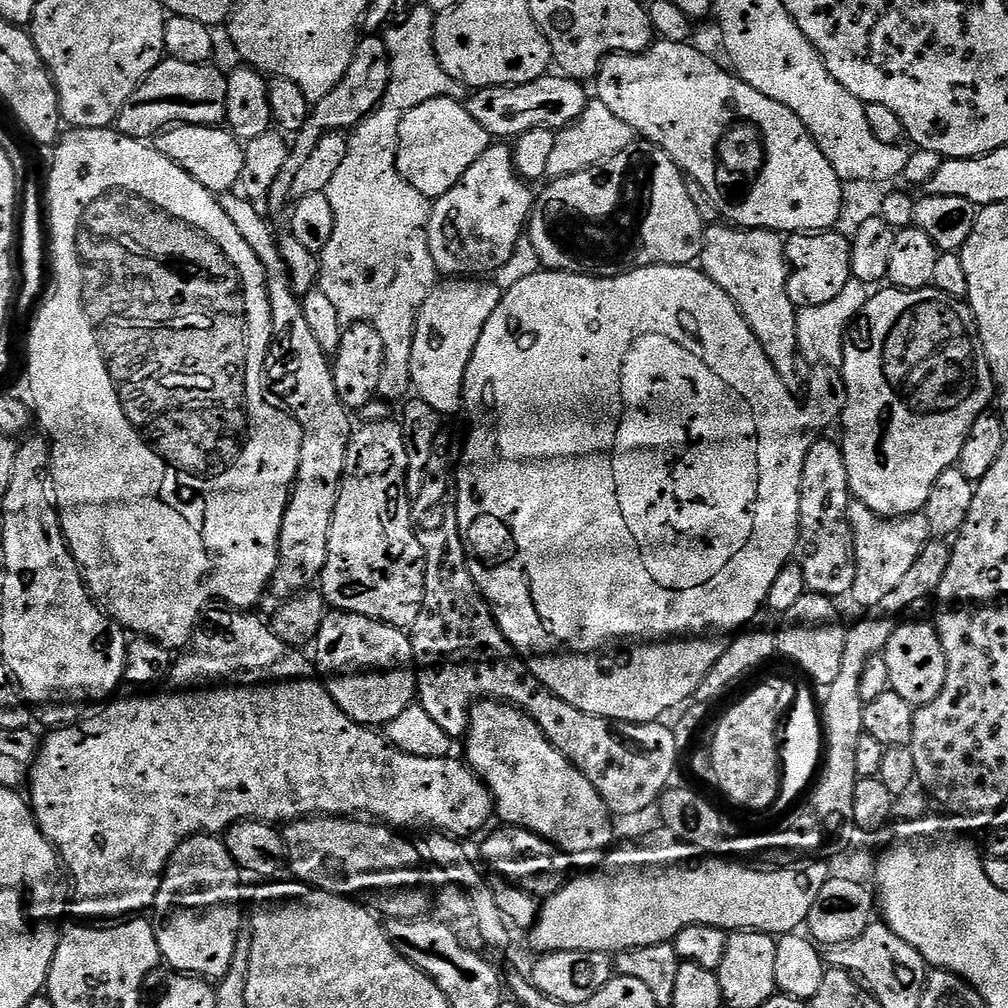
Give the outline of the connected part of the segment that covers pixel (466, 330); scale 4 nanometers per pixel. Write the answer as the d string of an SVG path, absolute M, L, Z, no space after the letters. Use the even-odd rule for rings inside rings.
M448 278L432 288L421 306L411 347L412 385L417 397L438 410L440 415L461 411L465 372L482 330L498 308L503 293L504 290L492 280Z

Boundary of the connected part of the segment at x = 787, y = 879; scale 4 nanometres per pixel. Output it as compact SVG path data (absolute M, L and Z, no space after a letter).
M675 838L667 839L656 840L653 844L613 847L599 868L587 874L576 874L580 876L573 875L558 891L547 897L541 903L536 924L527 933L536 954L574 950L615 954L642 946L658 946L675 941L676 936L686 930L686 926L714 926L729 934L766 932L769 936L779 938L805 927L810 909L814 902L818 902L822 886L826 886L830 879L827 866L816 864L824 862L808 862L800 866L805 868L780 866L775 870L759 872L756 868L747 868L744 865L747 863L732 858L719 860L716 854L709 855L712 856L709 860L692 860L698 856L697 849Z

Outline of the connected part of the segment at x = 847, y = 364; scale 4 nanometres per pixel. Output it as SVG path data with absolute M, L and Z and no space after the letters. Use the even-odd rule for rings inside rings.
M895 286L881 287L880 293L869 295L865 306L856 316L854 323L847 329L844 341L844 362L842 371L848 391L848 404L845 406L842 427L844 426L844 461L846 462L846 474L848 475L848 488L858 502L870 506L874 514L899 518L913 514L923 513L926 502L930 498L930 490L934 482L938 482L942 470L953 467L957 463L962 448L966 445L971 428L975 420L984 412L989 411L994 400L994 385L992 383L992 371L984 357L984 347L980 341L980 331L976 328L976 319L972 308L963 299L946 295L942 290L934 287L905 290Z

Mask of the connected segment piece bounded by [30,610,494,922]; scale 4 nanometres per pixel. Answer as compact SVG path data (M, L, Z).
M224 610L220 616L220 628L221 632L216 632L213 636L208 636L204 640L204 644L200 644L196 648L196 652L193 650L185 651L183 654L175 657L174 663L166 677L166 683L163 685L164 692L156 692L153 696L124 696L121 700L113 699L111 702L105 703L104 708L97 716L88 716L81 724L68 724L65 728L56 726L51 729L52 732L47 737L43 737L40 745L39 752L36 753L36 759L32 761L30 765L30 771L32 771L32 796L30 795L30 807L32 814L35 816L38 826L42 830L42 834L50 841L50 843L56 845L56 851L62 861L63 867L66 872L72 875L72 880L76 883L76 912L88 922L112 922L117 918L132 918L137 914L144 914L144 912L153 907L158 898L158 890L162 886L164 881L164 871L168 865L168 859L174 854L174 850L178 850L178 846L182 842L186 842L186 838L191 836L198 836L201 834L223 834L227 832L231 824L236 824L240 820L263 820L265 824L271 824L273 826L283 825L285 822L291 822L293 820L302 820L310 816L347 816L349 818L371 818L373 821L387 824L389 828L397 830L408 830L404 828L424 828L423 830L431 830L434 832L445 832L447 836L455 836L457 838L465 838L464 836L472 836L488 819L493 819L494 816L494 801L490 790L484 785L484 781L468 767L467 763L463 759L456 760L457 758L449 758L443 756L442 758L418 758L417 756L411 756L405 752L400 752L397 748L392 747L388 743L387 739L383 735L380 736L379 731L373 730L371 727L359 724L351 720L348 715L340 709L334 702L332 697L327 690L324 688L324 682L320 679L313 661L308 660L303 656L299 647L292 647L282 640L282 638L275 635L271 627L267 623L264 624L259 620L258 617L252 616L251 611L248 610Z

